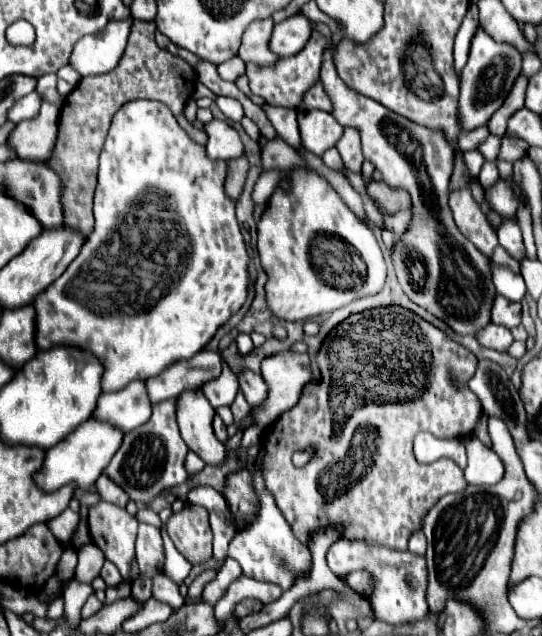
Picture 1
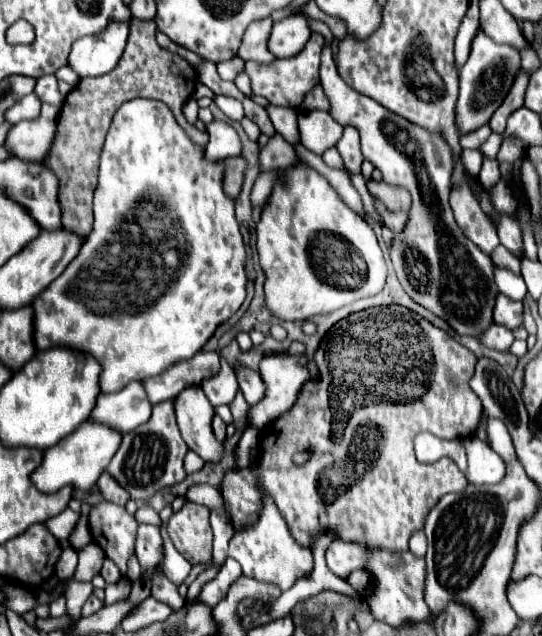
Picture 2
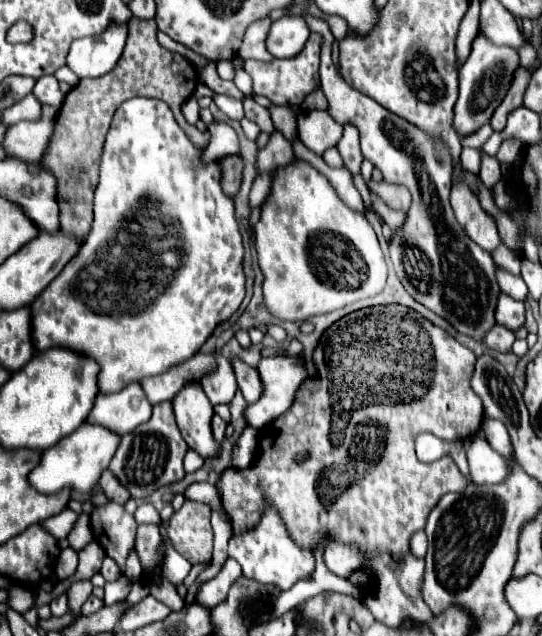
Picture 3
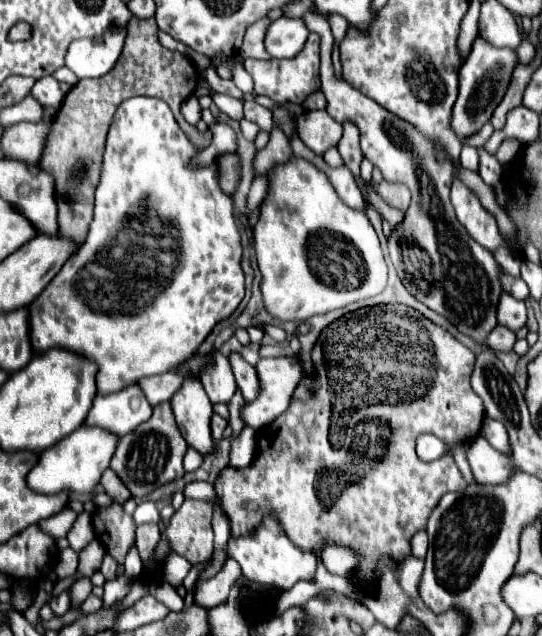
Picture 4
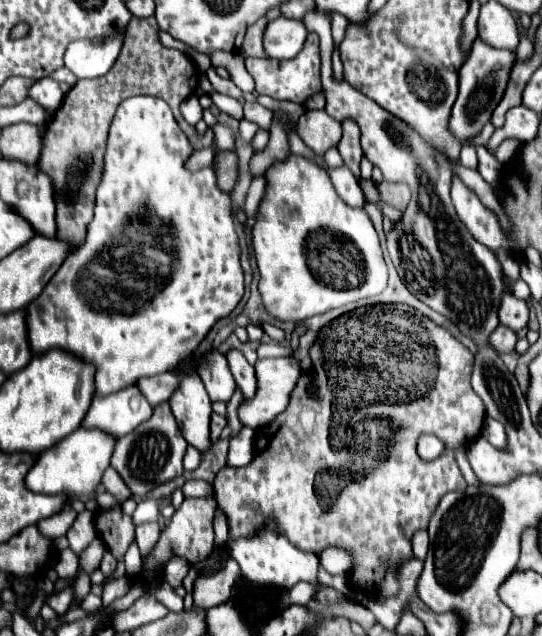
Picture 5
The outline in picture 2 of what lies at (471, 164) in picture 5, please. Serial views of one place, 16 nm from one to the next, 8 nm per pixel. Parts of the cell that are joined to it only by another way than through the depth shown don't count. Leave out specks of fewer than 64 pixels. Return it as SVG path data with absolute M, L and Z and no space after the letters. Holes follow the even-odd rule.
M462 150L462 164L464 164L464 168L470 172L470 174L474 174L474 176L478 176L478 172L480 172L480 166L482 166L482 154L478 152L478 150Z

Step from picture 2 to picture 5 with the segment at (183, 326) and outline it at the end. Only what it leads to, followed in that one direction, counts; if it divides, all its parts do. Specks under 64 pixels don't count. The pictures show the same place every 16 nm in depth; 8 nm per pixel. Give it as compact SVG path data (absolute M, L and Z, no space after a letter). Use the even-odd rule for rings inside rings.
M132 96L124 100L118 106L118 112L114 116L110 136L108 136L108 150L106 150L106 162L104 162L104 176L102 184L96 192L96 210L94 220L88 224L86 240L82 246L70 252L70 256L64 260L64 264L58 268L58 272L52 276L52 280L46 284L42 294L32 300L26 308L26 328L28 328L28 344L32 354L44 354L52 348L70 352L90 364L94 364L94 396L108 396L112 392L124 390L132 386L142 376L156 376L162 372L172 370L180 360L186 356L192 356L200 340L206 336L206 332L212 328L212 324L228 316L234 306L240 302L244 294L244 274L240 266L240 250L238 250L238 236L232 222L232 202L226 192L222 192L216 184L216 176L212 168L204 168L198 172L184 170L186 158L192 154L192 146L180 126L176 124L170 106L156 96Z

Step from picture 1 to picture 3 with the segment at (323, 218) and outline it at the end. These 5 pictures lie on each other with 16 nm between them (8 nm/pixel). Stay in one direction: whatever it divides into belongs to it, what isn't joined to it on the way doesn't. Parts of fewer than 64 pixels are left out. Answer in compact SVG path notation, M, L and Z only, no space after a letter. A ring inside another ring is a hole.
M294 158L290 164L272 170L270 194L262 204L260 220L254 226L254 238L258 266L264 276L264 306L278 320L304 322L316 314L328 314L356 300L376 296L386 286L388 274L384 254L366 214L348 208L338 198L328 178L306 160Z

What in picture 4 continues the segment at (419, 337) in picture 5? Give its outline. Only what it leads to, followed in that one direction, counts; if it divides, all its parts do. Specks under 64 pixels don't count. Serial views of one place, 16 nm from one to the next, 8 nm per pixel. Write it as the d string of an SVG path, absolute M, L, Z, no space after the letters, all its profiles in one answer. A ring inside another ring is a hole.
M378 304L378 306L358 308L350 314L344 314L342 318L334 320L330 326L326 326L324 332L320 334L318 342L312 348L312 362L314 362L314 374L308 374L300 380L300 384L296 386L296 390L292 394L292 402L290 402L288 410L276 418L276 424L272 422L266 428L258 430L256 458L252 460L252 464L246 468L230 468L228 466L218 474L218 478L214 482L216 496L220 500L218 504L230 520L230 536L232 538L252 534L268 514L276 514L286 536L298 548L304 548L308 552L320 552L322 548L326 548L330 544L338 544L338 546L346 546L346 548L354 550L354 554L358 558L358 566L354 568L354 576L362 578L362 580L358 580L360 582L358 588L362 588L364 592L370 592L370 586L374 590L378 590L380 576L382 576L382 574L378 574L380 570L376 568L378 558L384 558L384 556L392 558L394 564L408 558L412 554L412 550L410 550L412 534L426 528L428 518L430 518L432 510L436 508L436 504L440 502L440 498L448 492L468 486L450 452L446 452L444 456L440 456L434 462L422 462L416 456L416 438L420 434L434 434L440 440L444 440L446 444L462 444L468 438L468 430L470 430L470 436L478 434L478 430L482 428L482 420L484 420L484 404L470 386L470 374L474 368L474 354L466 346L462 346L448 330L444 330L444 328L436 326L434 322L430 322L428 318L420 316L420 312L416 312L414 308L404 306L404 304Z

